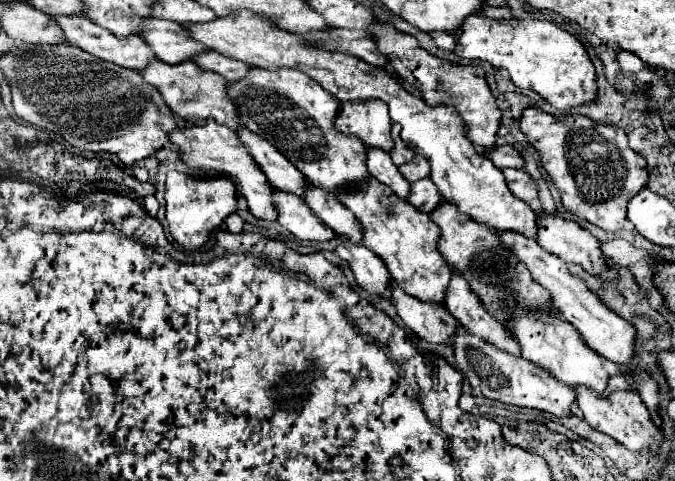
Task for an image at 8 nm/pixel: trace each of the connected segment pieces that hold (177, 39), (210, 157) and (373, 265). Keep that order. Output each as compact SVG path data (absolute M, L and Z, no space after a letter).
M147 19L143 23L145 43L155 51L155 57L163 63L181 63L205 51L205 47L189 37L189 33L175 21L165 19Z
M205 123L205 125L187 125L183 129L175 129L169 133L169 143L179 147L181 159L195 171L205 175L223 175L229 177L245 195L249 203L249 211L259 219L275 219L277 213L271 203L271 185L255 161L247 155L245 147L239 143L233 129L219 123Z
M341 243L337 245L337 255L351 265L355 279L363 289L367 289L369 293L389 297L389 271L383 259L379 259L371 249L359 243Z

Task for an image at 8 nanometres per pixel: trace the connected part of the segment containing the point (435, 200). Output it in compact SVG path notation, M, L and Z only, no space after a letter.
M419 179L411 183L411 197L407 197L407 201L423 213L433 211L441 203L439 191L435 191L435 185L431 183L431 179Z

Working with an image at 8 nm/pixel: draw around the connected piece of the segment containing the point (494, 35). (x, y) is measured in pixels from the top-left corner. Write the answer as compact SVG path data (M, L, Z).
M467 17L461 33L457 37L455 55L467 59L487 61L495 69L505 69L511 81L521 89L531 89L539 93L557 109L571 109L585 105L595 99L595 67L585 51L585 47L567 31L541 19L487 19L487 17Z

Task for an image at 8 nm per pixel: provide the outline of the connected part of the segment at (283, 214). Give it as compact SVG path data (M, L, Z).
M279 189L275 191L275 207L279 207L279 219L277 223L291 231L297 239L303 241L327 241L335 233L313 215L313 211L307 207L303 199L291 193L283 193Z

